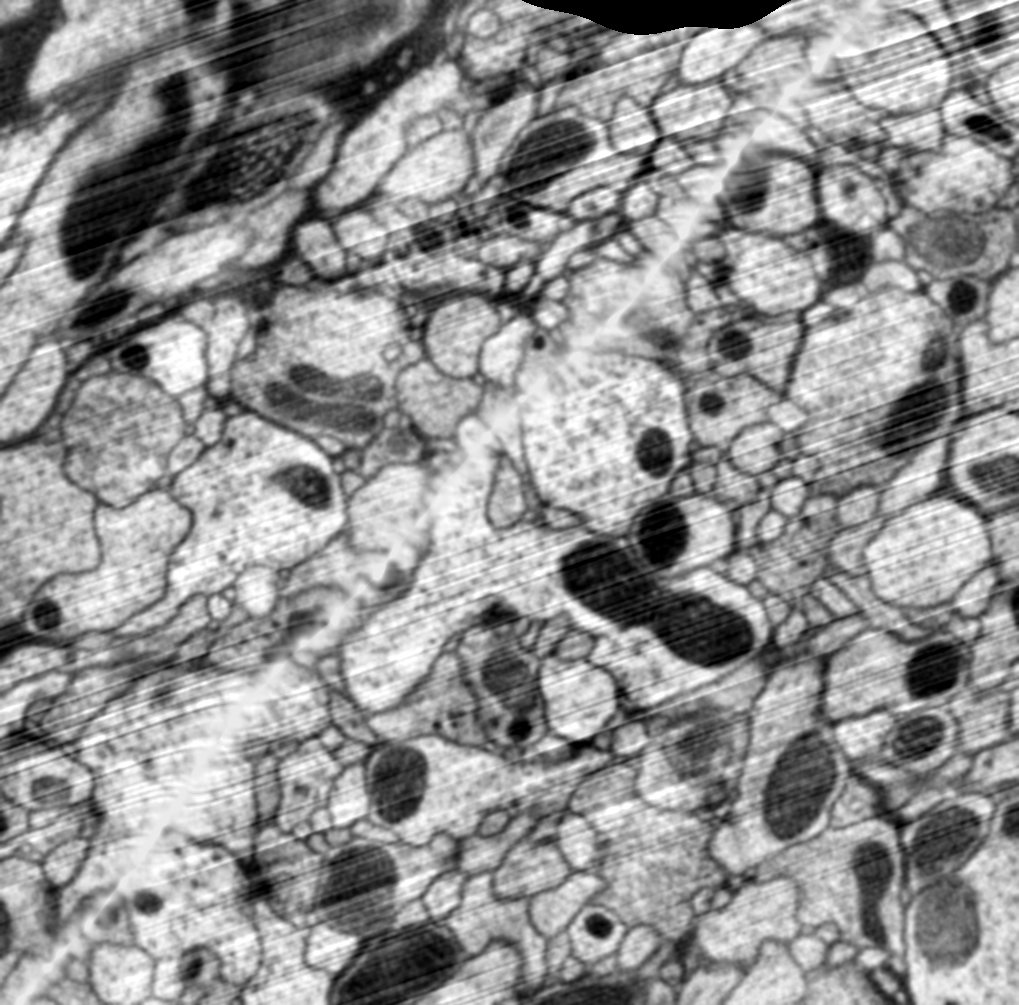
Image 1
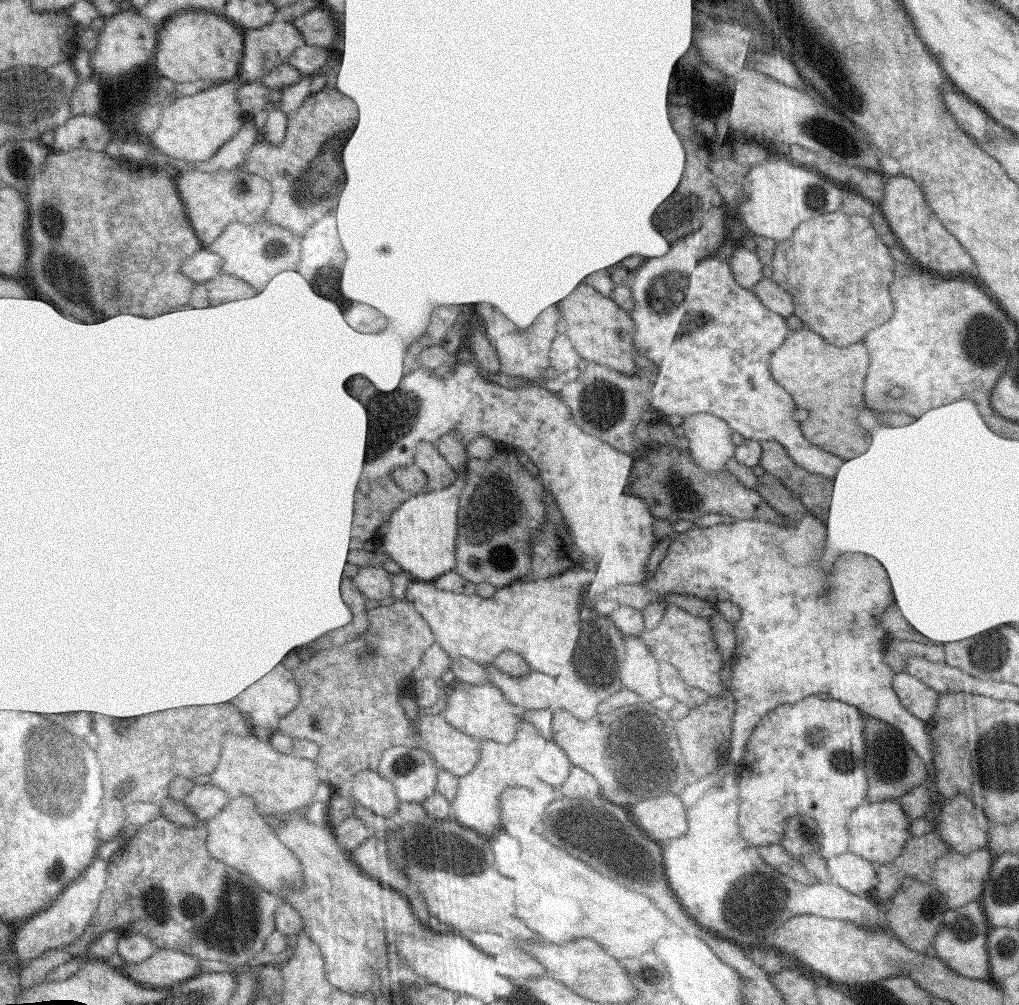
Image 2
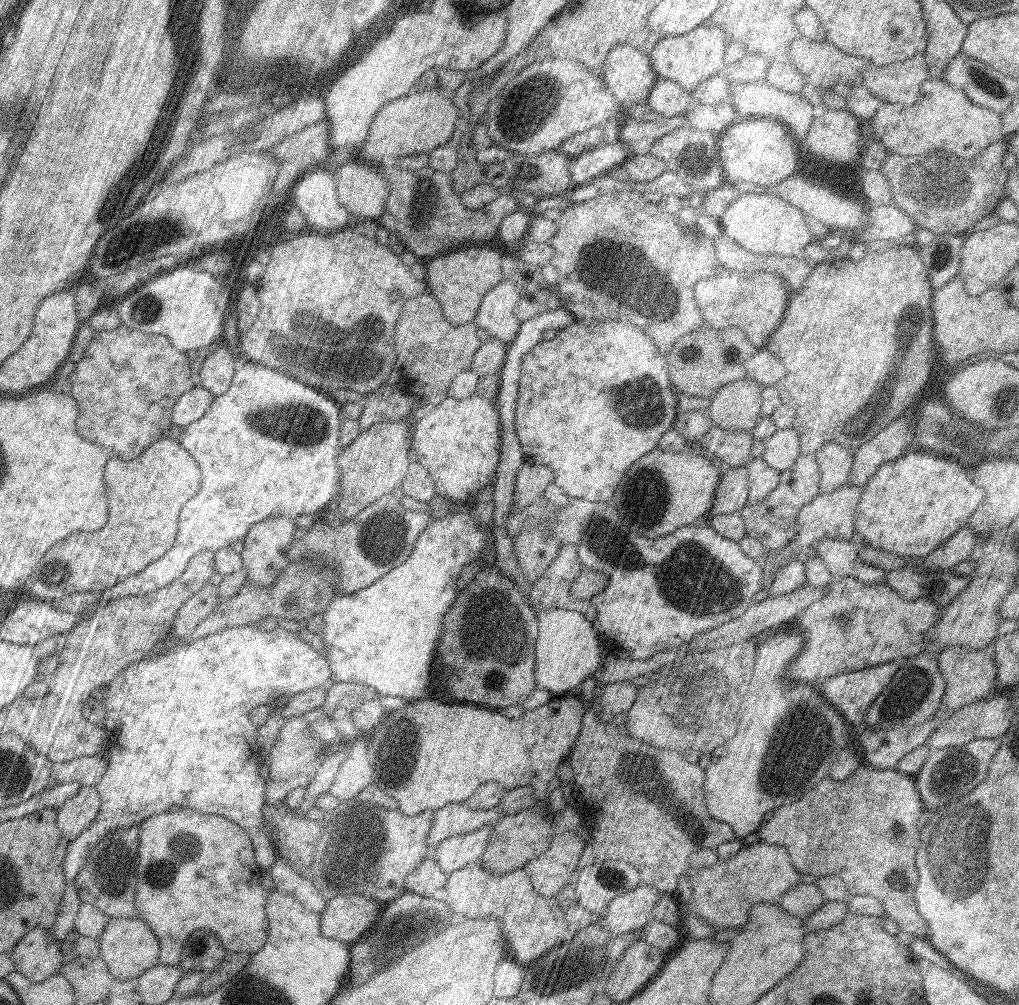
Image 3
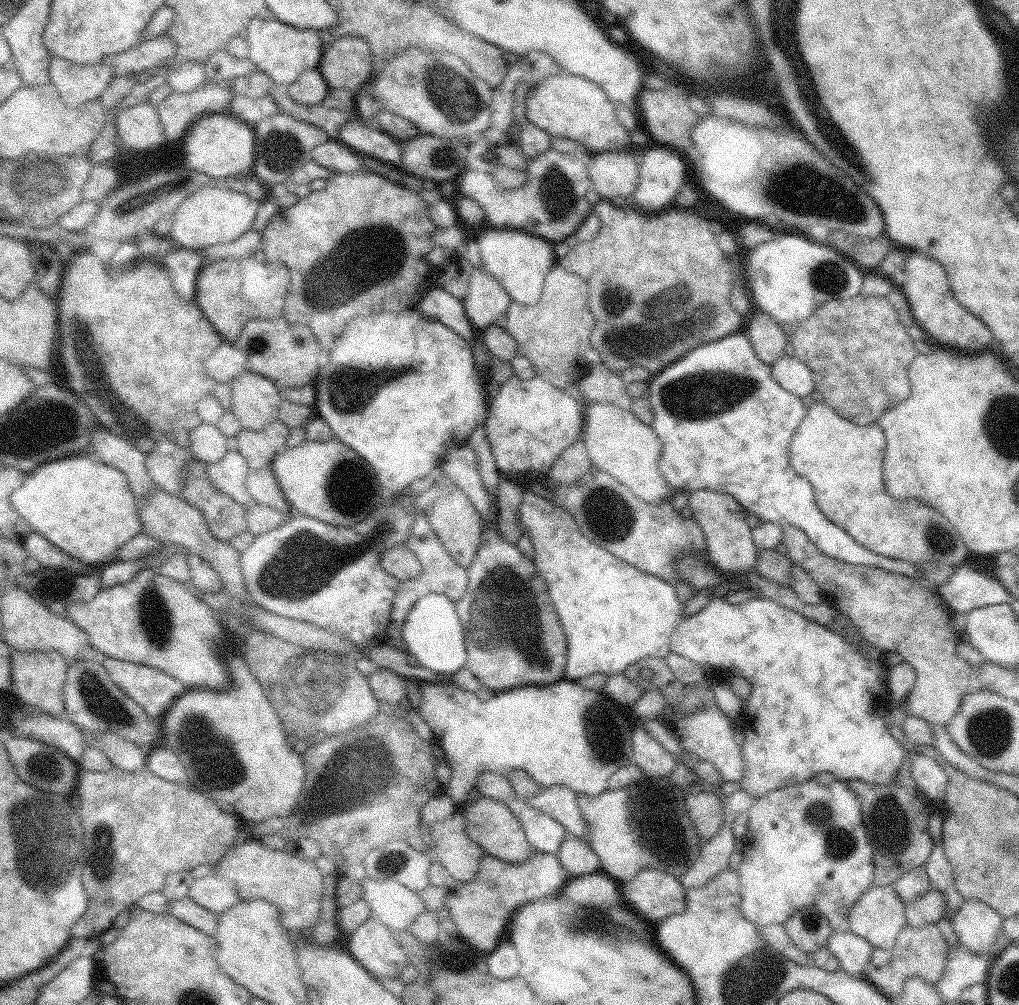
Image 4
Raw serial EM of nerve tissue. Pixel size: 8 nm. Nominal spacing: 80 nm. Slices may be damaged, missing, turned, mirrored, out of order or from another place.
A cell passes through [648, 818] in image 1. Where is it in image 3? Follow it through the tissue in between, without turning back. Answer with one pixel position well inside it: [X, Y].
[645, 804]

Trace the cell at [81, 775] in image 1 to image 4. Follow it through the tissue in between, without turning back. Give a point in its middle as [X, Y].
[895, 615]

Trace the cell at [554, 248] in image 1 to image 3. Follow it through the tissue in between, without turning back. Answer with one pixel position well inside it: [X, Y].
[603, 161]

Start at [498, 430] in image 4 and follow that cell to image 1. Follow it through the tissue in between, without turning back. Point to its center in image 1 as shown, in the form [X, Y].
[661, 638]

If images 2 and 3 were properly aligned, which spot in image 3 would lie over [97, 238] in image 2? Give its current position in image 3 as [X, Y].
[872, 330]

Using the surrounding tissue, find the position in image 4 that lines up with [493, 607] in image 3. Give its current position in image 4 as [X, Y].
[501, 587]

